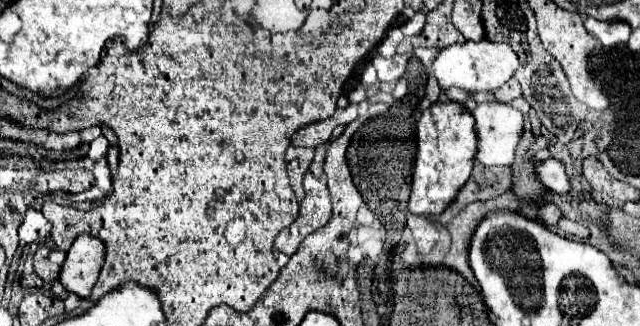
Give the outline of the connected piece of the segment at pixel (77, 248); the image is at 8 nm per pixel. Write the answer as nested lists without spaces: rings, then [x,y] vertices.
[[[79,235],[71,249],[67,251],[67,259],[61,267],[59,273],[61,285],[67,291],[77,293],[81,299],[87,299],[99,277],[103,261],[105,245],[93,235]]]

